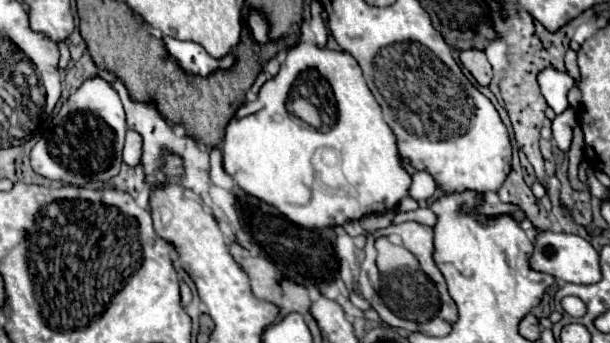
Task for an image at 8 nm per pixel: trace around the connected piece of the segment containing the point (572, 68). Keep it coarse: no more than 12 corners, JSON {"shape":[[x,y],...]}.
{"shape":[[566,52],[566,72],[576,80],[580,80],[576,52]]}

